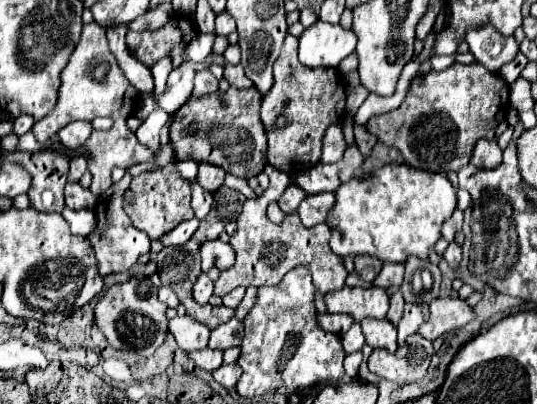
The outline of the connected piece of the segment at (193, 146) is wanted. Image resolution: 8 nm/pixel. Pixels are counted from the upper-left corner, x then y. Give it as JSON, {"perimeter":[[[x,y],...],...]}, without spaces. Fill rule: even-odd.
{"perimeter":[[[229,87],[227,93],[217,91],[207,99],[189,99],[175,111],[171,123],[169,137],[177,159],[205,161],[243,179],[257,177],[267,165],[267,135],[259,119],[261,99],[255,87]]]}

